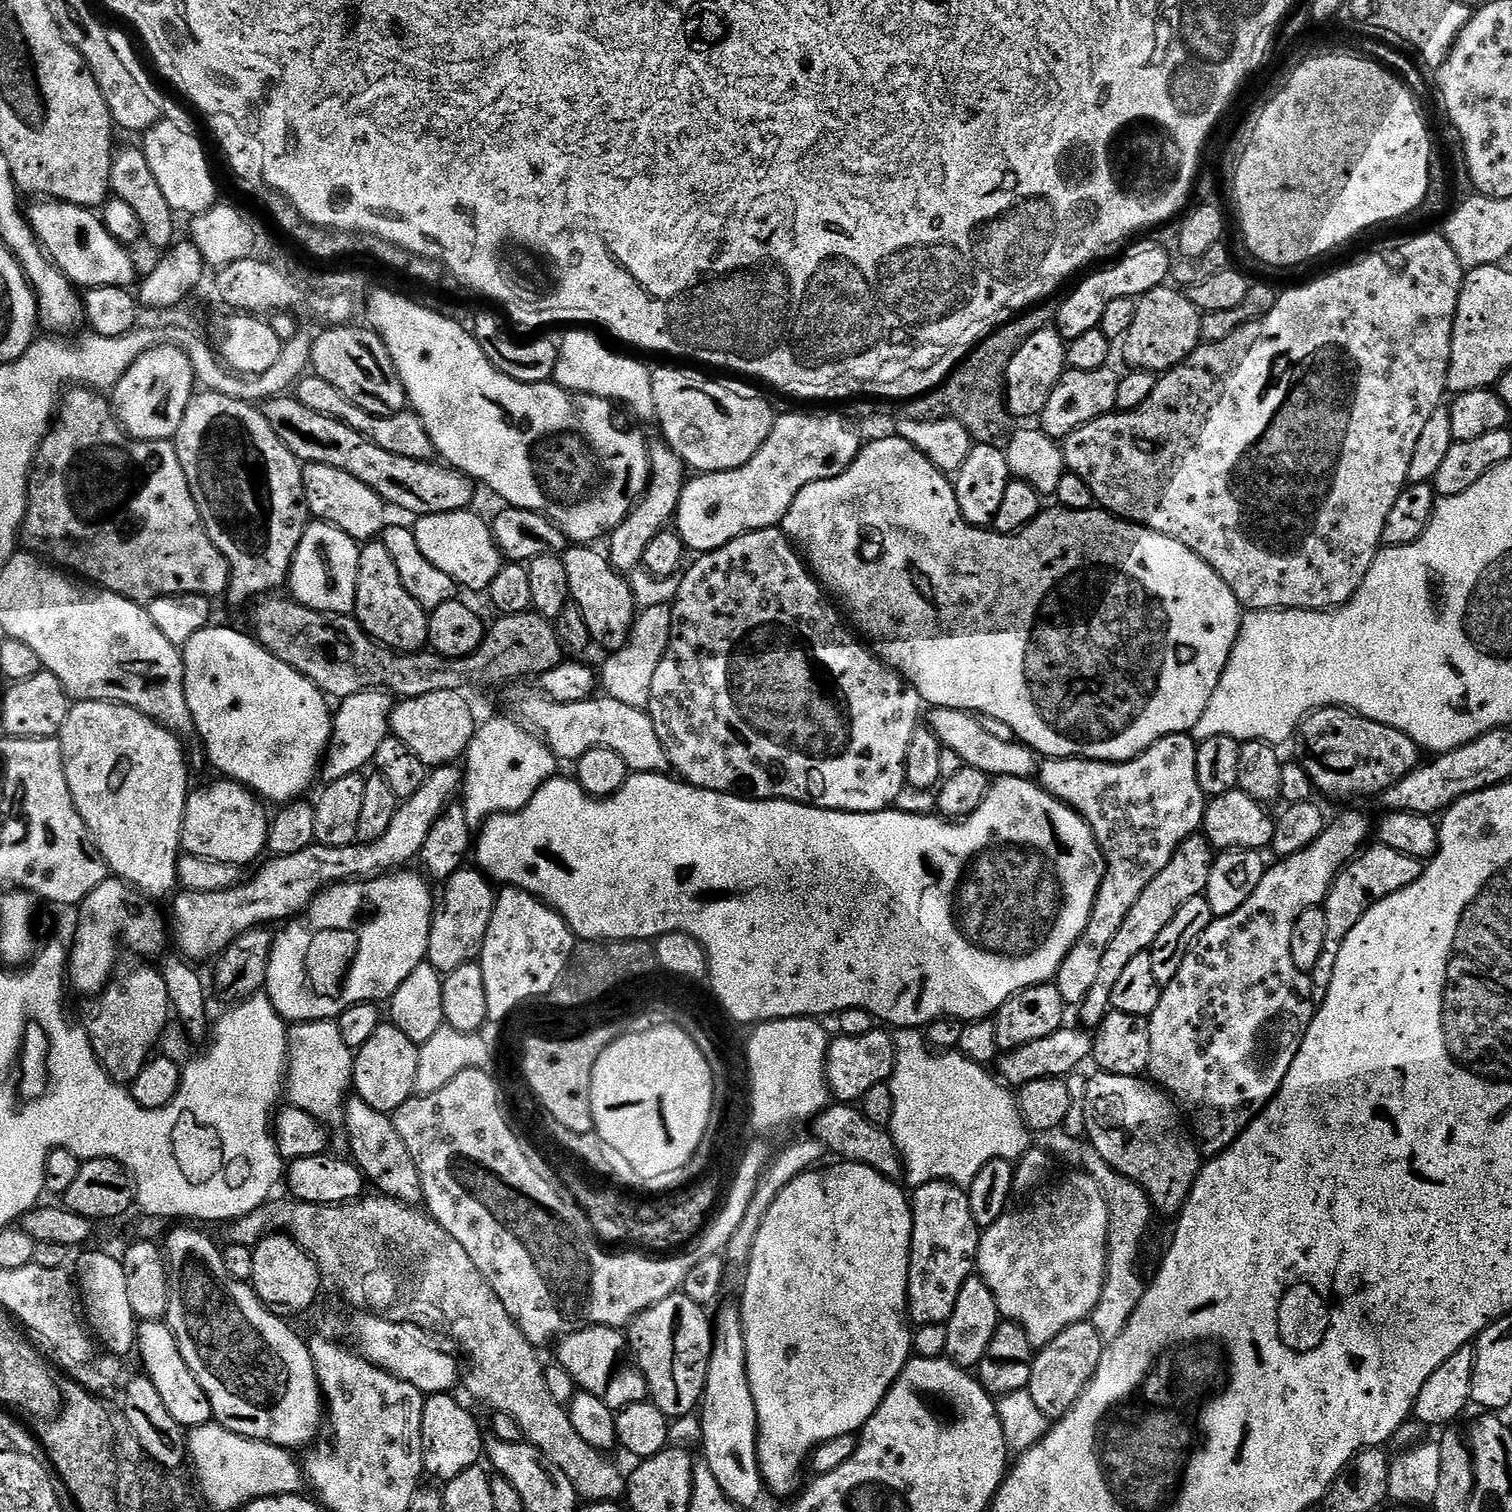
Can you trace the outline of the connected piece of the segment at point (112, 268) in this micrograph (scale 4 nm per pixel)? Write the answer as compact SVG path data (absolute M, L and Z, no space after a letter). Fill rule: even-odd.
M40 198L26 208L26 217L44 253L77 289L102 286L131 289L137 283L136 264L131 254L106 230L101 217L93 209L65 204L63 200Z

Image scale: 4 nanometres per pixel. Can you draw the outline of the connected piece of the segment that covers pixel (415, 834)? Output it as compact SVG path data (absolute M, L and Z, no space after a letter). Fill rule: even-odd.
M459 767L431 769L426 782L422 782L422 790L418 790L414 798L401 803L386 834L374 842L357 842L350 846L322 846L314 843L306 846L306 850L298 850L298 854L265 859L249 880L247 877L225 892L181 891L180 897L177 895L171 901L172 932L176 935L177 946L181 948L177 949L189 961L211 961L246 930L276 923L279 925L299 916L325 888L331 888L333 884L371 880L373 876L383 876L411 865L408 863L411 860L413 863L420 855L426 834L430 834L430 826L434 826L434 822L455 797L452 795L455 792L457 795L461 788L462 772Z

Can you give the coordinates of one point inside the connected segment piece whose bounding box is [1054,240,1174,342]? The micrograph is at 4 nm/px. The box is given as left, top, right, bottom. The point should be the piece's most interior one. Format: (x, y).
(1146, 266)

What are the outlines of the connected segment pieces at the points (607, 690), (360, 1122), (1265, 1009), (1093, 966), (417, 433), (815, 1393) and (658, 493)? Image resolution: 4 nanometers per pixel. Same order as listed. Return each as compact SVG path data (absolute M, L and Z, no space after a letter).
M669 604L645 608L637 615L627 643L620 649L615 649L603 668L600 668L600 684L605 695L626 706L647 709L651 683L654 682L655 671L669 645L672 624L672 607Z
M352 1094L344 1102L344 1122L342 1131L348 1135L350 1159L364 1174L364 1179L372 1184L377 1193L391 1196L404 1204L419 1205L424 1199L424 1191L420 1188L420 1175L414 1158L410 1158L410 1150L406 1150L406 1142L398 1135L391 1115L374 1110L370 1102L361 1096Z
M1344 812L1333 824L1331 821L1325 827L1322 835L1314 838L1314 842L1310 842L1310 846L1306 846L1306 850L1302 850L1293 856L1277 859L1275 861L1277 864L1273 868L1271 865L1265 871L1262 882L1258 882L1258 890L1254 890L1254 894L1250 894L1250 898L1246 898L1246 902L1242 902L1242 906L1238 906L1238 910L1234 910L1234 914L1213 919L1209 928L1196 939L1194 946L1186 954L1186 958L1182 961L1182 970L1178 970L1174 982L1163 985L1158 1006L1148 1017L1150 1062L1148 1063L1147 1075L1163 1091L1168 1093L1169 1097L1178 1105L1179 1111L1189 1121L1191 1121L1190 1119L1193 1120L1193 1124L1190 1124L1190 1132L1205 1157L1218 1156L1231 1146L1244 1133L1245 1128L1264 1111L1267 1104L1278 1094L1278 1090L1290 1070L1290 1065L1293 1064L1294 1058L1302 1046L1302 1038L1306 1034L1313 1016L1316 1015L1318 1007L1317 1001L1315 999L1312 1001L1313 977L1309 973L1298 970L1298 966L1294 966L1294 954L1290 954L1290 934L1294 934L1294 922L1298 918L1298 914L1302 914L1311 908L1319 908L1327 901L1328 893L1332 891L1332 884L1336 880L1337 874L1353 858L1360 855L1362 849L1369 843L1373 832L1373 821L1368 821L1362 813Z
M1179 732L1154 742L1154 746L1121 764L1111 764L1105 760L1083 760L1077 756L1069 760L1044 758L1039 761L1040 787L1066 806L1073 808L1092 827L1092 833L1106 865L1094 908L1090 910L1090 920L1086 922L1086 930L1082 930L1082 938L1078 938L1070 954L1066 954L1054 981L1065 1005L1079 1006L1086 998L1086 994L1090 994L1090 986L1094 986L1099 973L1102 954L1106 946L1110 946L1114 934L1118 934L1122 922L1126 922L1126 914L1130 914L1130 906L1138 902L1138 894L1142 894L1142 890L1146 890L1146 886L1150 886L1150 882L1154 882L1154 878L1158 878L1158 874L1166 870L1178 846L1182 846L1186 838L1201 831L1206 797L1202 786L1198 786L1197 747L1197 741L1193 740L1191 735Z
M305 374L297 380L294 385L294 399L318 414L326 414L358 430L366 439L373 440L378 446L382 446L382 450L390 450L390 454L402 454L402 458L414 458L415 460L433 459L434 449L430 442L430 434L426 434L426 426L411 410L405 410L393 416L375 416L354 406L342 394L338 394L338 390L330 386L330 382L322 382L322 378L314 374Z
M836 1162L833 1168L824 1167L803 1172L794 1178L794 1182L790 1182L790 1186L786 1186L786 1190L774 1198L774 1206L766 1210L766 1218L762 1218L758 1238L754 1238L752 1253L743 1273L744 1293L738 1299L740 1320L744 1324L750 1394L754 1394L754 1410L758 1414L756 1453L760 1459L760 1475L764 1477L767 1491L772 1491L776 1496L791 1497L801 1487L800 1471L806 1468L806 1461L818 1445L830 1442L832 1438L859 1433L866 1422L870 1422L874 1410L878 1410L882 1398L886 1398L913 1355L908 1314L908 1267L912 1249L912 1206L909 1197L906 1192L904 1196L899 1183L888 1180L865 1164Z
M663 438L654 439L648 445L648 488L627 518L607 537L606 555L608 563L621 574L630 574L641 567L646 554L646 546L659 532L665 531L673 523L678 498L686 483L686 465L679 454Z

